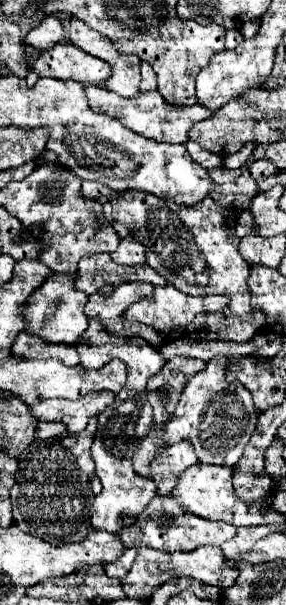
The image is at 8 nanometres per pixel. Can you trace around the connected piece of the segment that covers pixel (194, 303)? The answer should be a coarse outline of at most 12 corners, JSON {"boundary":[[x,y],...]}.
{"boundary":[[153,287],[123,319],[179,339],[195,315],[221,311],[227,297],[191,297]]}

